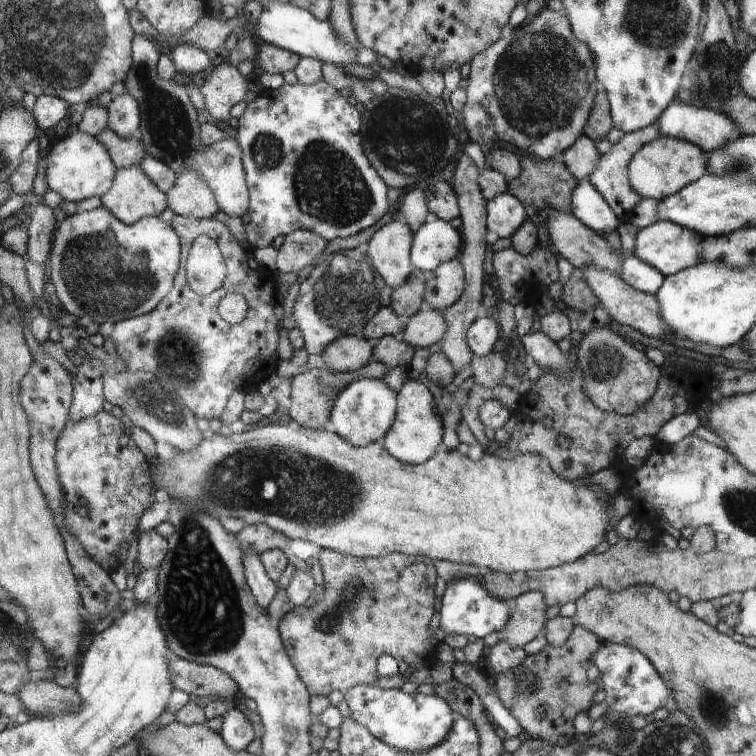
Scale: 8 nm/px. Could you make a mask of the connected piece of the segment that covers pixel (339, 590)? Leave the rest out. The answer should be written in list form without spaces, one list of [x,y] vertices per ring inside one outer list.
[[[324,548],[320,551],[319,561],[324,576],[324,592],[322,593],[322,597],[311,606],[295,606],[294,610],[290,610],[276,627],[276,630],[279,631],[280,638],[283,639],[287,653],[290,655],[291,661],[294,663],[295,669],[299,673],[299,677],[303,679],[303,683],[307,686],[312,696],[328,696],[333,690],[345,693],[349,688],[353,688],[356,685],[374,684],[379,678],[377,673],[377,660],[383,654],[393,656],[397,661],[402,660],[406,662],[410,671],[417,671],[421,669],[422,666],[427,667],[435,660],[439,643],[436,644],[436,642],[434,642],[434,630],[432,630],[432,636],[430,636],[428,624],[430,624],[430,620],[432,620],[432,616],[434,616],[432,602],[434,602],[434,588],[436,588],[436,570],[434,570],[434,566],[432,566],[432,562],[430,562],[428,558],[422,558],[422,556],[406,556],[406,554],[396,552],[375,559],[364,560],[362,558],[342,554],[338,552],[338,550]]]

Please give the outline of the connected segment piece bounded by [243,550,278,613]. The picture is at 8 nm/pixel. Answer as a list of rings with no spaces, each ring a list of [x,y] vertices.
[[[243,552],[244,570],[247,572],[247,583],[252,594],[255,595],[256,604],[271,613],[271,602],[278,594],[277,584],[266,574],[260,554],[258,552]]]

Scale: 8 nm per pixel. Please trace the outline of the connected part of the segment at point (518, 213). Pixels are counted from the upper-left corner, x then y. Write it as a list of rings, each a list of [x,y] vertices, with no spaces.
[[[508,192],[489,200],[487,208],[487,229],[499,238],[510,238],[528,218],[522,202]]]

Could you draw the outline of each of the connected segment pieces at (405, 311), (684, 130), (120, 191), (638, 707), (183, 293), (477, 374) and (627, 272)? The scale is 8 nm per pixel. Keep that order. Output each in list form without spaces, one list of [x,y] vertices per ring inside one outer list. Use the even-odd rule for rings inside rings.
[[[412,269],[408,282],[396,290],[392,290],[392,312],[404,320],[409,319],[414,314],[418,314],[424,305],[424,286],[426,278],[424,271]]]
[[[678,99],[664,110],[664,116],[658,122],[658,130],[660,130],[662,137],[684,138],[684,140],[699,146],[704,153],[718,150],[724,144],[728,144],[728,140],[739,136],[736,122],[732,122],[732,118],[728,118],[726,114],[717,111],[711,106],[696,108],[692,104],[680,102]]]
[[[142,166],[118,169],[114,188],[102,201],[103,206],[130,225],[150,216],[158,218],[169,207],[168,193],[148,178]]]
[[[603,642],[602,648],[594,652],[592,663],[598,667],[604,682],[606,710],[608,710],[604,718],[606,725],[610,726],[618,720],[628,724],[630,716],[638,716],[638,714],[646,716],[656,708],[667,707],[670,714],[678,710],[672,690],[668,690],[667,683],[660,678],[659,672],[643,652],[625,644]]]
[[[179,215],[176,218],[180,242],[184,242],[184,254],[198,236],[206,235],[216,241],[226,264],[224,284],[208,296],[190,290],[186,282],[185,268],[180,266],[175,289],[160,306],[147,315],[119,322],[111,338],[120,357],[132,372],[147,370],[179,385],[184,404],[198,418],[213,419],[222,416],[226,400],[240,388],[250,374],[258,374],[258,364],[278,366],[276,342],[278,319],[274,318],[278,282],[276,271],[257,262],[252,249],[242,250],[229,228],[219,220],[195,219]],[[226,294],[241,294],[247,299],[248,310],[240,324],[228,324],[218,314],[218,304]]]
[[[494,351],[488,356],[474,355],[470,363],[474,382],[489,388],[494,388],[504,382],[507,366],[505,353]]]
[[[632,254],[622,261],[621,279],[634,290],[640,290],[646,294],[656,294],[666,277],[660,270],[648,266],[636,254]]]

